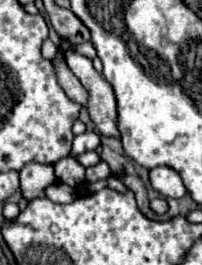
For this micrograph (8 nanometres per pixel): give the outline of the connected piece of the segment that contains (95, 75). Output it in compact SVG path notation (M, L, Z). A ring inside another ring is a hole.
M63 40L59 48L63 48L63 54L67 56L67 64L71 72L81 80L81 84L89 92L87 110L89 110L91 120L97 126L97 132L103 136L121 138L119 128L117 128L117 104L115 104L115 94L113 94L111 84L93 68L89 58L77 52L71 52L69 46L71 44Z

